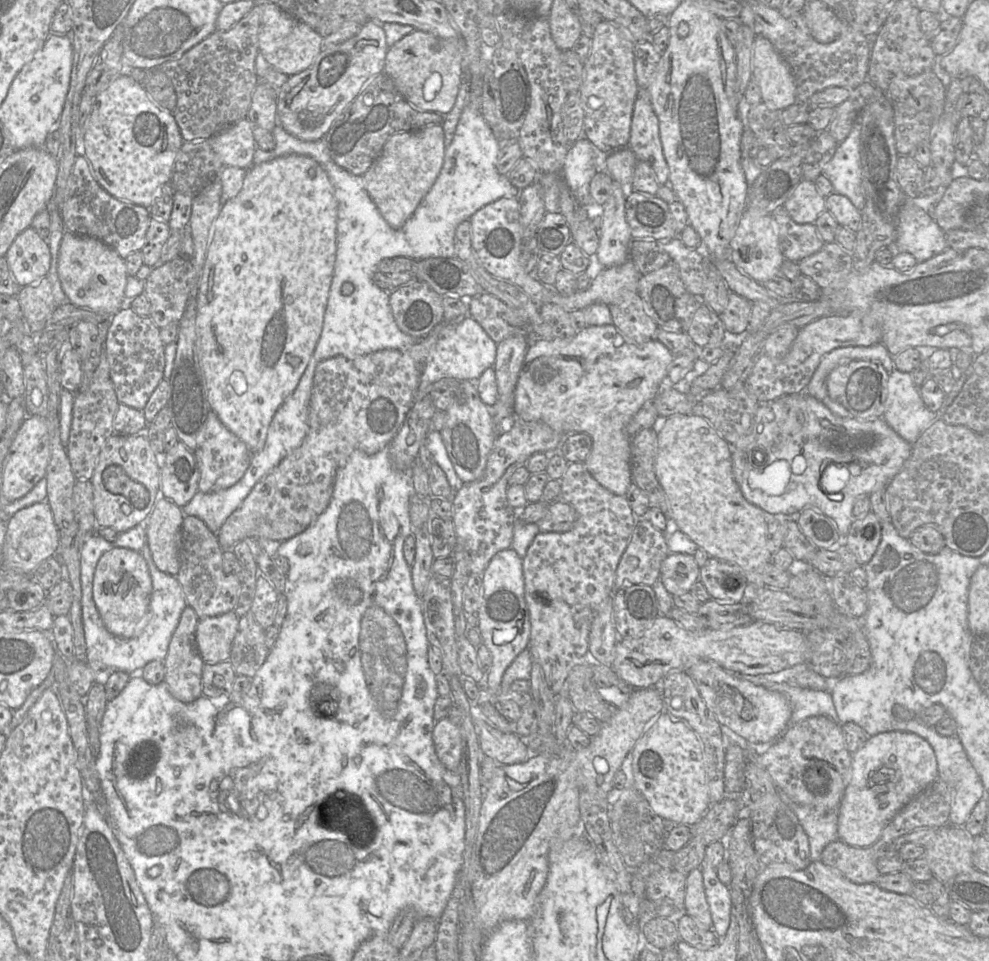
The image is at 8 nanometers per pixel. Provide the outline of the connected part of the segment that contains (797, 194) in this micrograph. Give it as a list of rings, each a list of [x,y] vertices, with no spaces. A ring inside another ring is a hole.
[[[802,179],[783,207],[794,222],[815,223],[818,216],[826,210],[825,200],[814,181]]]

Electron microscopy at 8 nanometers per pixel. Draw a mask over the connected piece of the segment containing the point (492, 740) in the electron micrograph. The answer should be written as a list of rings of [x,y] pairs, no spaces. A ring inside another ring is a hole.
[[[475,703],[470,713],[483,754],[500,764],[512,765],[528,760],[528,748],[515,733],[496,729]]]

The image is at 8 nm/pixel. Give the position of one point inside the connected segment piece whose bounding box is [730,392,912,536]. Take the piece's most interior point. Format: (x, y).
(799, 436)

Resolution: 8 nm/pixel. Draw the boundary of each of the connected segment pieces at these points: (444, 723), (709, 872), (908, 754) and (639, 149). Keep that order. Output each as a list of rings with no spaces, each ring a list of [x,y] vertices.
[[[447,717],[435,723],[432,731],[433,748],[439,762],[448,770],[456,771],[462,753],[460,727]]]
[[[703,861],[700,869],[713,921],[713,930],[719,937],[724,937],[729,928],[732,913],[730,888],[719,880],[716,868],[709,863]]]
[[[890,731],[868,737],[865,744],[852,754],[850,781],[838,807],[838,840],[854,847],[872,846],[884,827],[911,800],[938,778],[935,753],[930,744],[911,732]]]
[[[639,88],[637,91],[628,146],[638,160],[650,164],[660,186],[668,184],[669,168],[660,140],[659,121],[647,88]]]

